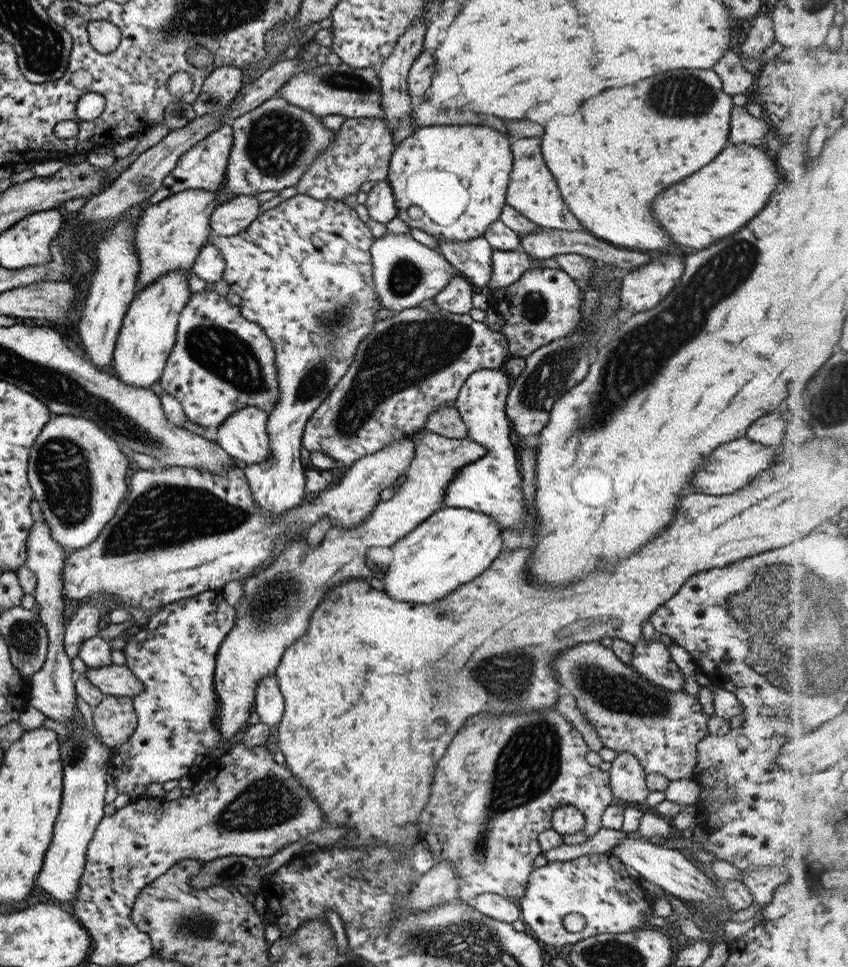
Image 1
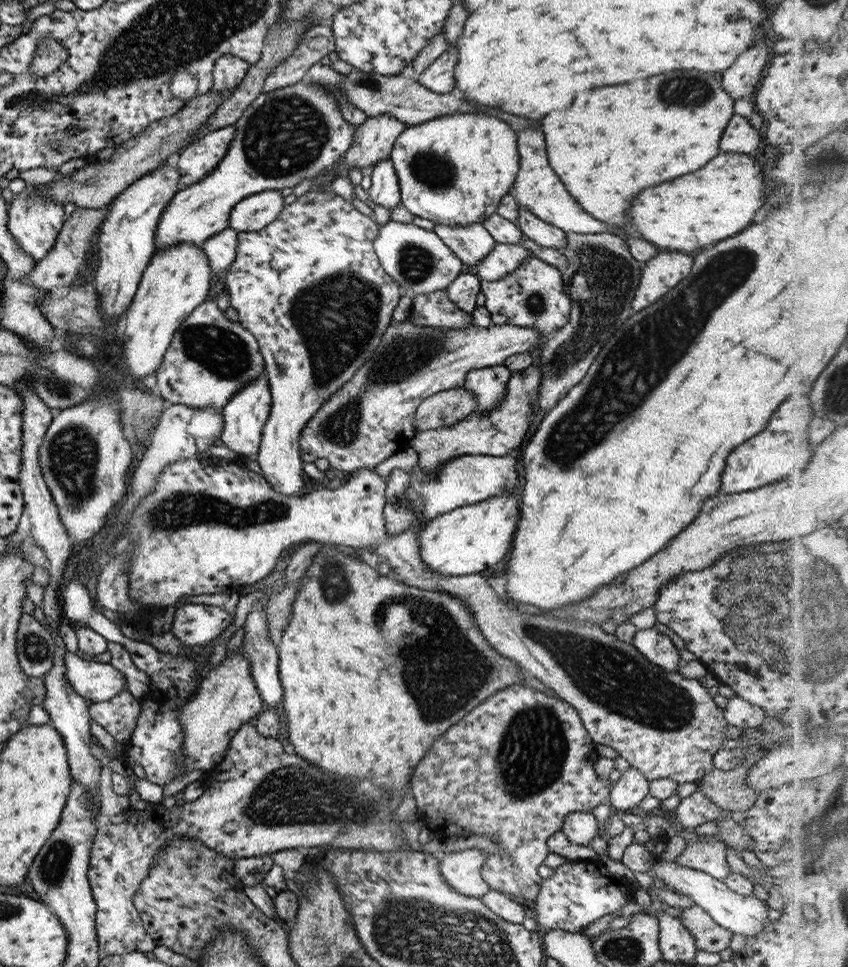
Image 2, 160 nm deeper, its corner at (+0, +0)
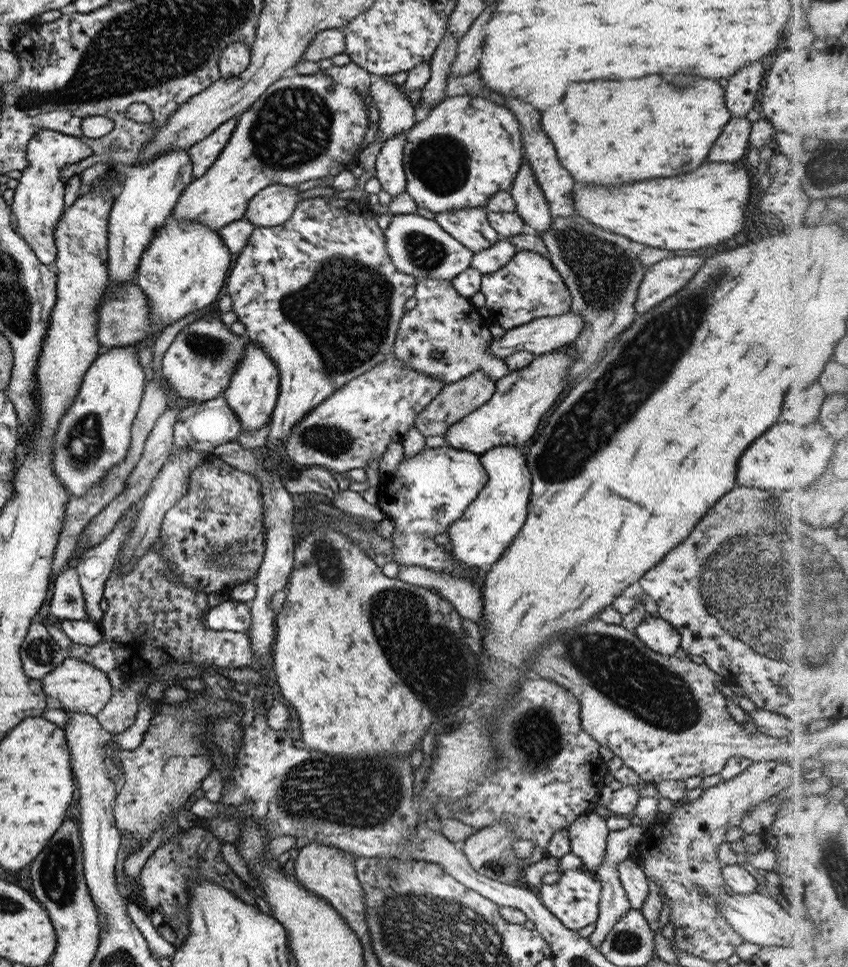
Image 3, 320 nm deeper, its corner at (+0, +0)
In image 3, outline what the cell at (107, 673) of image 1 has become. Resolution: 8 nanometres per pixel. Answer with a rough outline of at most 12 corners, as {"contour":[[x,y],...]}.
{"contour":[[65,657],[40,679],[59,709],[96,716],[112,696],[107,676]]}

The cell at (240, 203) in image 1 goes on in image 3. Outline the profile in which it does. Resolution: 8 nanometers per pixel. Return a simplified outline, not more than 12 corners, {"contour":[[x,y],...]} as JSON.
{"contour":[[266,186],[248,200],[254,228],[281,225],[300,200],[295,187]]}

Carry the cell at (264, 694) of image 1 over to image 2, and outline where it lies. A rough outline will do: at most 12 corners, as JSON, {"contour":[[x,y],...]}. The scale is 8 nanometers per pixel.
{"contour":[[259,603],[245,617],[242,657],[259,698],[282,700],[278,654]]}

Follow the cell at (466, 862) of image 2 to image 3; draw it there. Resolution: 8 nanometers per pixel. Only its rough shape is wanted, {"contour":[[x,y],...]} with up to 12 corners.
{"contour":[[495,823],[469,835],[462,853],[477,874],[522,886],[527,864],[516,834]]}

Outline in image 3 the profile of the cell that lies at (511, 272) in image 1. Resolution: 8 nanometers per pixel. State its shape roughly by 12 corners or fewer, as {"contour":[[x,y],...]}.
{"contour":[[499,238],[474,252],[470,265],[482,275],[499,270],[517,251]]}

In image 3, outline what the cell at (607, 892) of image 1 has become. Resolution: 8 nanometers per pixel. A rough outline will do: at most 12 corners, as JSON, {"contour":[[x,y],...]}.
{"contour":[[558,871],[534,891],[569,930],[598,917],[599,879],[590,871]]}

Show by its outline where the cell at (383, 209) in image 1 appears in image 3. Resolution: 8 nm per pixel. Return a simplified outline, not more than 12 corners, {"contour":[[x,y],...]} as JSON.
{"contour":[[406,133],[384,140],[375,160],[381,189],[395,196],[406,187],[401,153]]}

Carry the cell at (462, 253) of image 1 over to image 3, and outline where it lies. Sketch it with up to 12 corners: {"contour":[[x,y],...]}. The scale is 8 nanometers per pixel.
{"contour":[[483,207],[435,213],[443,232],[473,254],[499,239]]}

